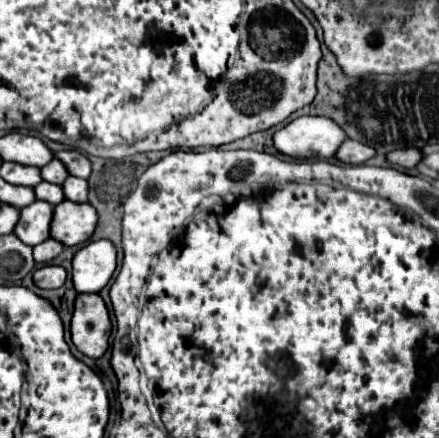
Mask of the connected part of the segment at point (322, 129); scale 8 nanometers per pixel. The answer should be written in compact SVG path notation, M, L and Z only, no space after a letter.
M299 116L273 136L275 148L293 158L331 158L345 140L345 130L327 116Z

